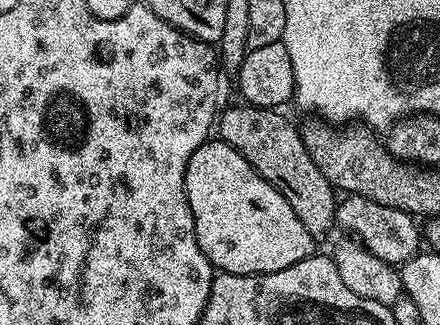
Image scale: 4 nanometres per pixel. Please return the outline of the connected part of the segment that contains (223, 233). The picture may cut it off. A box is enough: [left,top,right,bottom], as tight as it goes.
[184,141,314,275]

